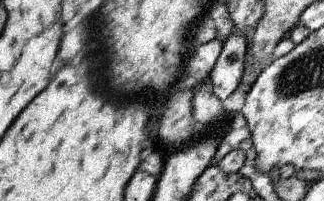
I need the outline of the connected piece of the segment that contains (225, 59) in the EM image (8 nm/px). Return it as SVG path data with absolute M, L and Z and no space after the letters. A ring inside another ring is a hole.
M233 30L210 73L213 93L221 101L227 99L244 79L247 51L247 39Z

